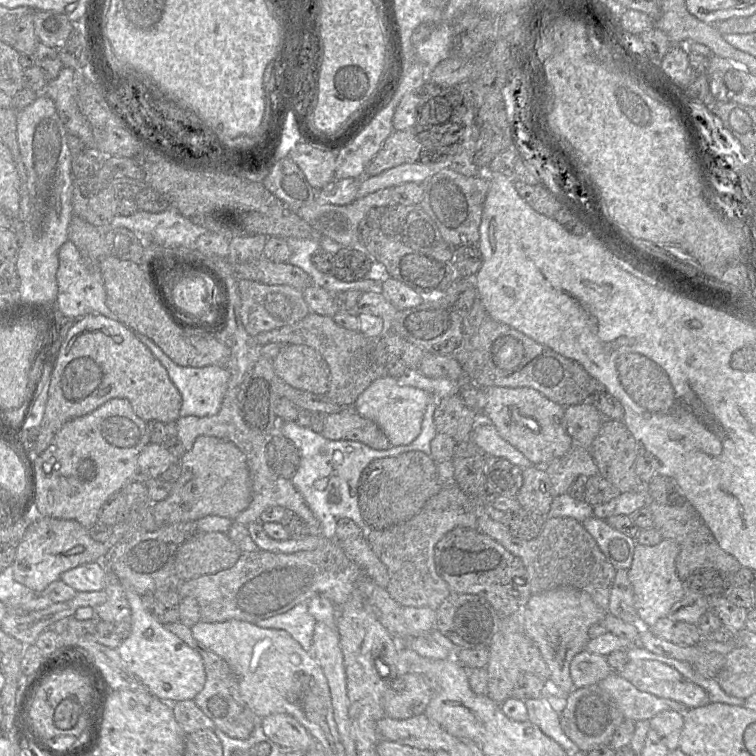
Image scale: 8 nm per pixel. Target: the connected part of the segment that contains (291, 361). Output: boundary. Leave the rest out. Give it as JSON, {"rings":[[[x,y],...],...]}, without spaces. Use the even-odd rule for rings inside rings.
{"rings":[[[290,344],[272,360],[278,377],[299,390],[325,395],[329,389],[330,372],[321,354],[302,344]]]}

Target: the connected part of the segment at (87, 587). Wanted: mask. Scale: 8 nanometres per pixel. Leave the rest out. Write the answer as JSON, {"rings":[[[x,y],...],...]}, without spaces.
{"rings":[[[90,562],[63,572],[59,579],[77,592],[99,591],[107,584],[107,572],[101,564]]]}

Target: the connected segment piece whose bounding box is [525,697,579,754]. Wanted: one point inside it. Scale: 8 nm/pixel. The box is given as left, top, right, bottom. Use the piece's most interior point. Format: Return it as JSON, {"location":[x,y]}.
{"location":[540,713]}

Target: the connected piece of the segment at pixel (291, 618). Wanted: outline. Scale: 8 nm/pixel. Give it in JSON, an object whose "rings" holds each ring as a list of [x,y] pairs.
{"rings":[[[303,601],[284,613],[260,619],[254,624],[260,628],[285,630],[304,650],[310,652],[315,623],[308,611],[308,601]]]}

